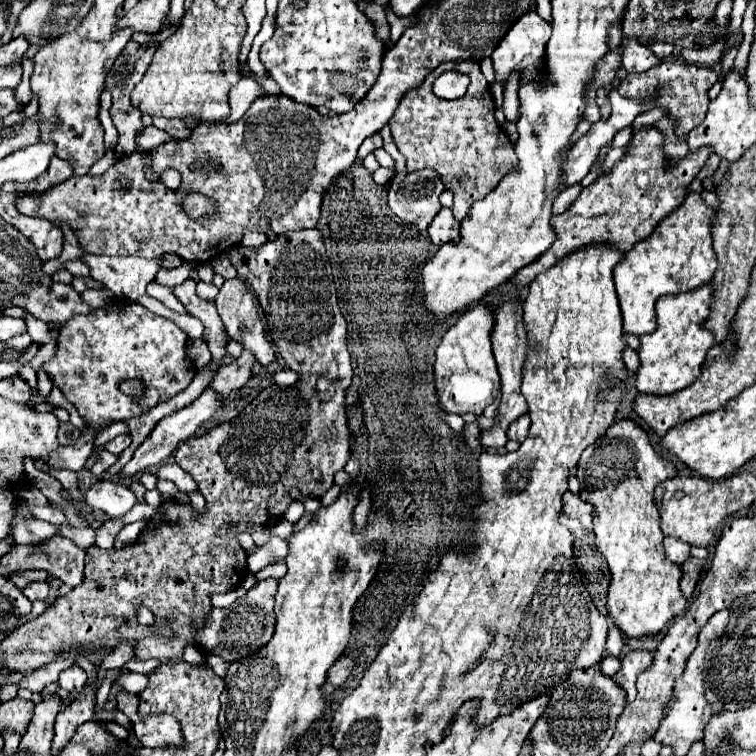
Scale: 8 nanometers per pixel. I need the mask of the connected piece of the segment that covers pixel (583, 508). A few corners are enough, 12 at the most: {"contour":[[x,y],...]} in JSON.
{"contour":[[566,491],[562,511],[592,529],[592,505]]}

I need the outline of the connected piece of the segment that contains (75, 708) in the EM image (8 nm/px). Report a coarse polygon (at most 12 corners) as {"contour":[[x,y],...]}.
{"contour":[[96,681],[58,713],[54,751],[66,745],[76,727],[92,721]]}

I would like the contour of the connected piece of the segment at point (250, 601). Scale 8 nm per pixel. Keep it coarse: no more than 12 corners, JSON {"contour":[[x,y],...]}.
{"contour":[[276,579],[210,611],[192,645],[226,663],[274,635]]}

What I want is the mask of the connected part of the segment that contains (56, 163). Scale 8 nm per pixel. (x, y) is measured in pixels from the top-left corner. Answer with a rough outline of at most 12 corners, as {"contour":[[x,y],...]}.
{"contour":[[50,159],[30,191],[42,193],[54,183],[72,177],[70,163]]}

